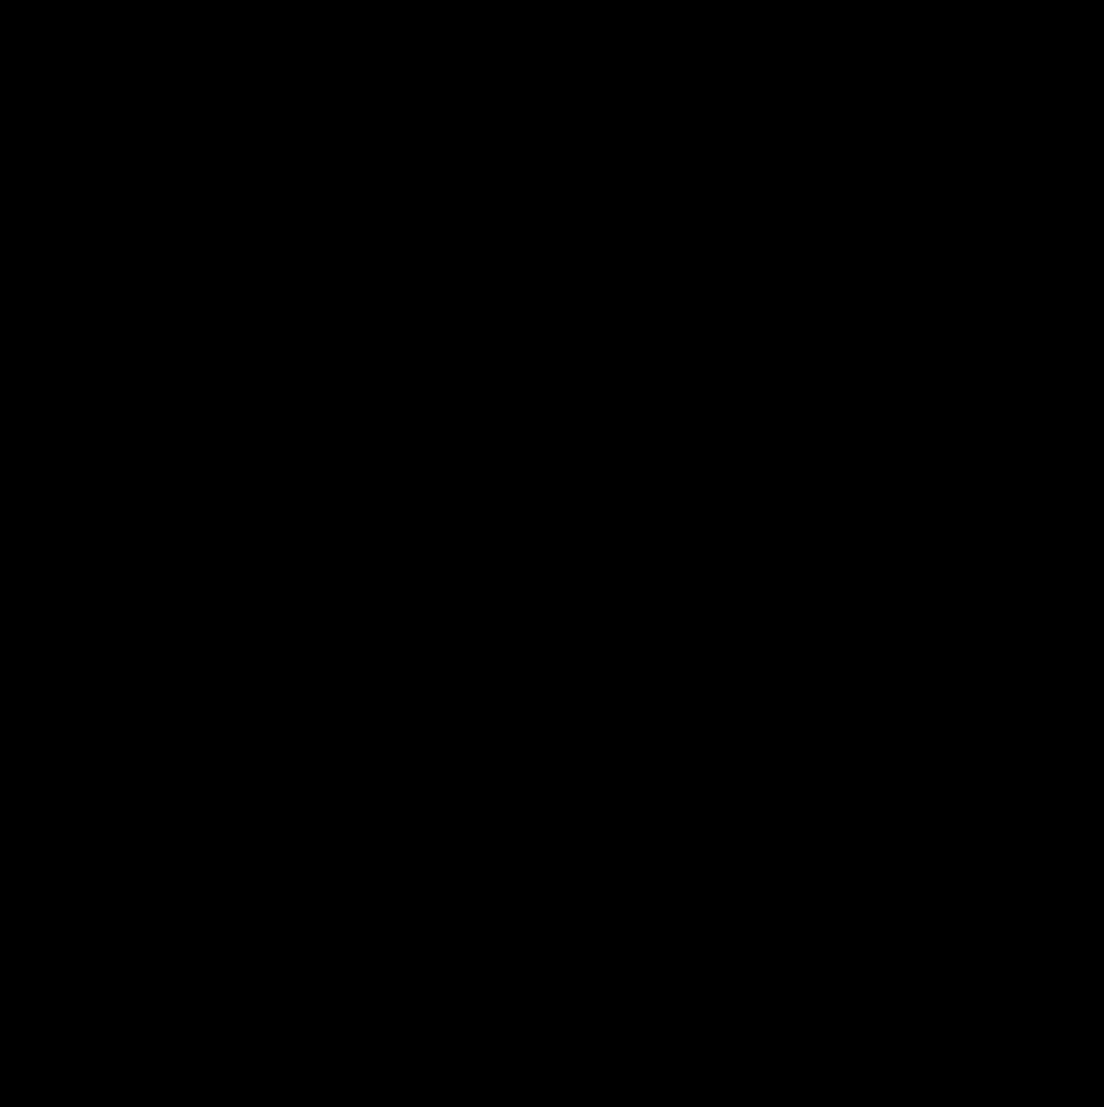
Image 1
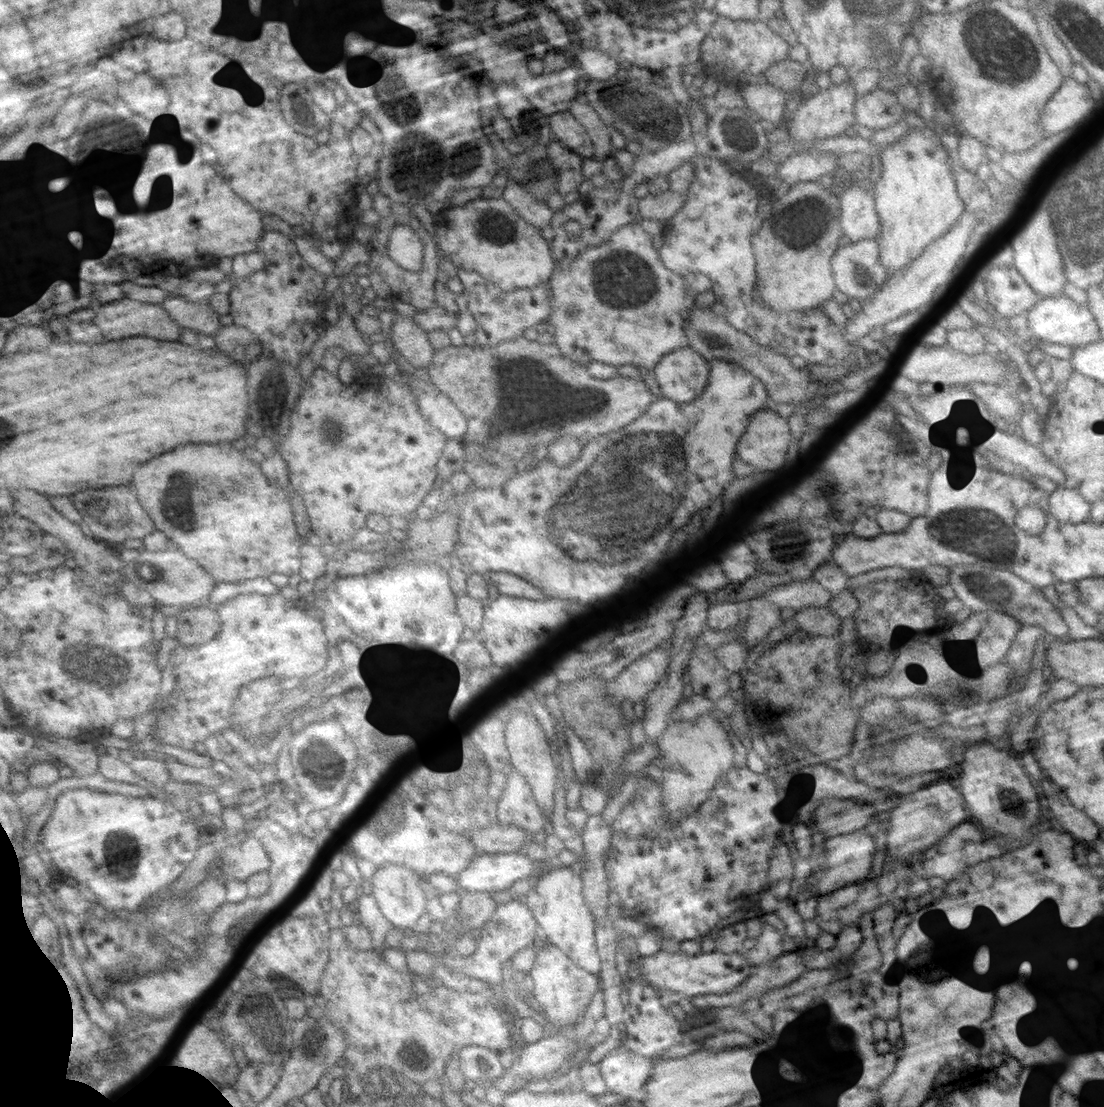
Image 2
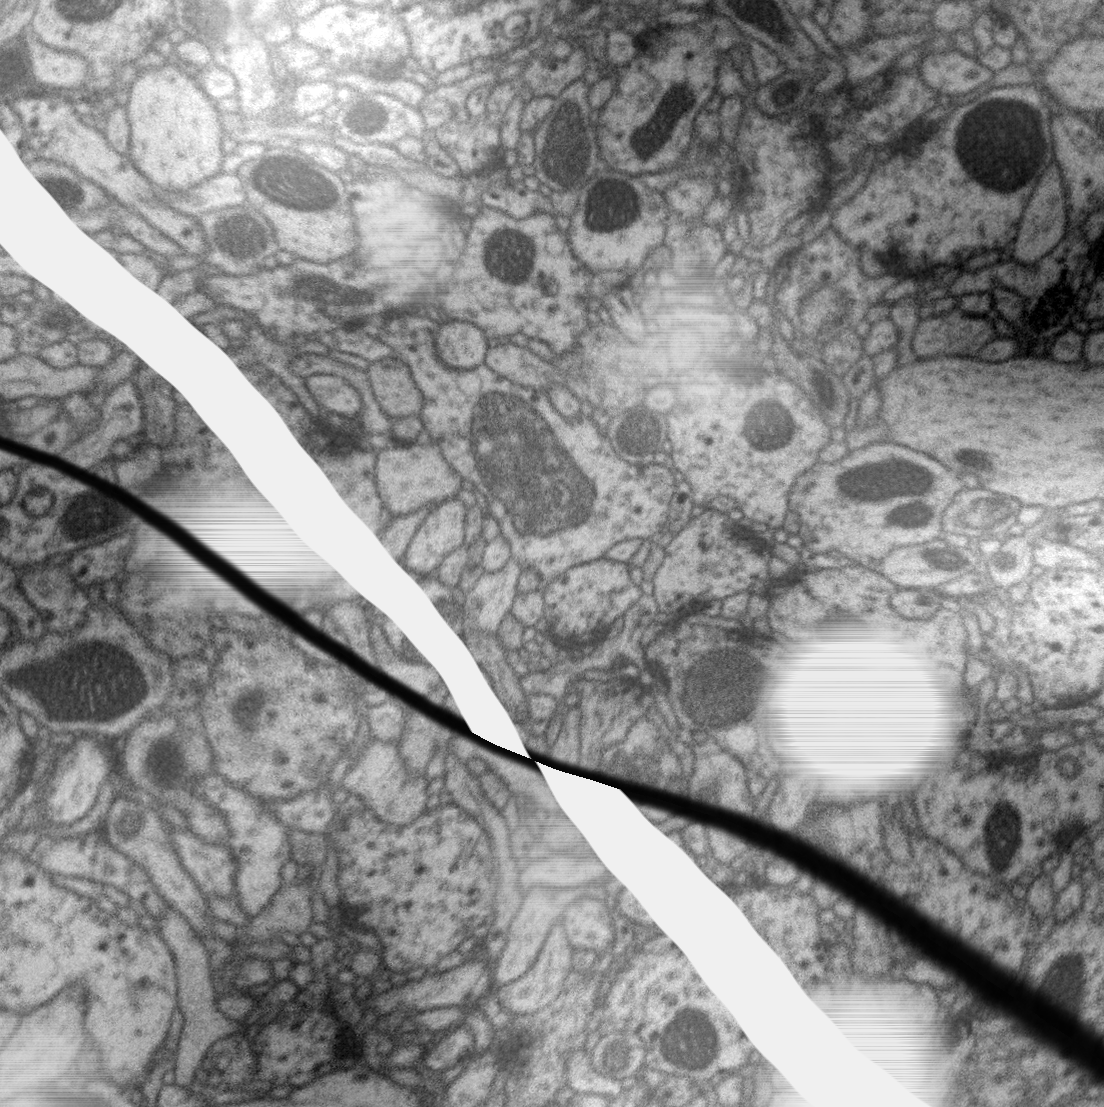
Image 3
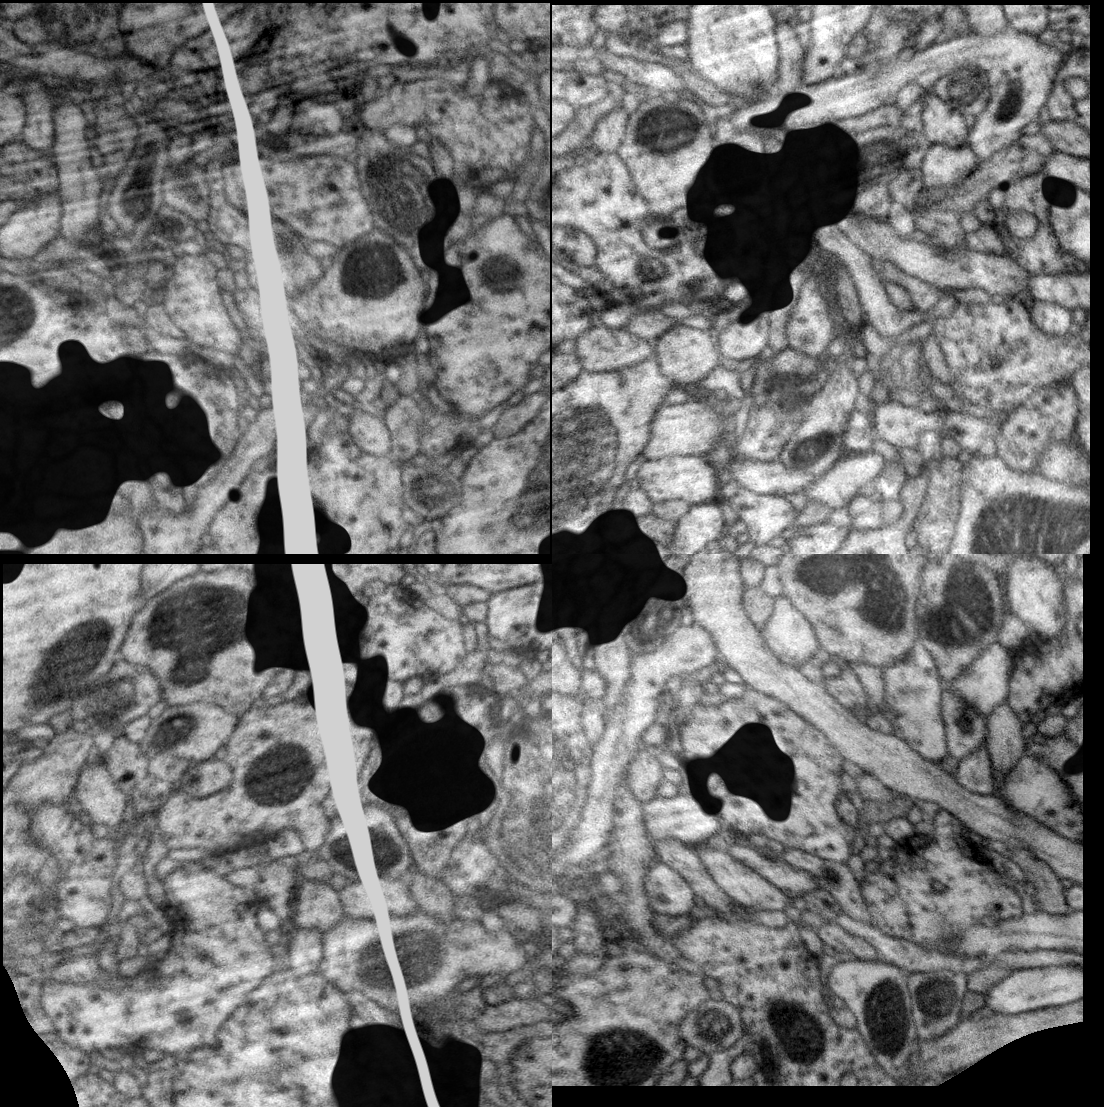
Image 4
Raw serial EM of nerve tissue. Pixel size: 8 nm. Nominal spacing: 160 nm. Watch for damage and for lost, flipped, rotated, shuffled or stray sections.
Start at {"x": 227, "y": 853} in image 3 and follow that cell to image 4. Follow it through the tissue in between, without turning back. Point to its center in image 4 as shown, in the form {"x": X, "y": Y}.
{"x": 984, "y": 686}

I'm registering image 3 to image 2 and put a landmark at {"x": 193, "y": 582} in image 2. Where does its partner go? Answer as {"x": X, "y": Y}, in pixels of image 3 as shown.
{"x": 919, "y": 566}

